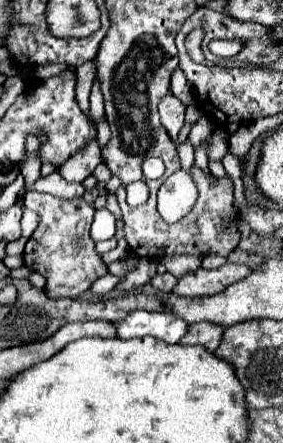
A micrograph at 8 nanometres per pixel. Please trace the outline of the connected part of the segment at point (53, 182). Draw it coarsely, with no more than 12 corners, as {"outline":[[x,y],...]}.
{"outline":[[59,172],[39,178],[29,190],[57,198],[79,198],[83,184],[65,182]]}

